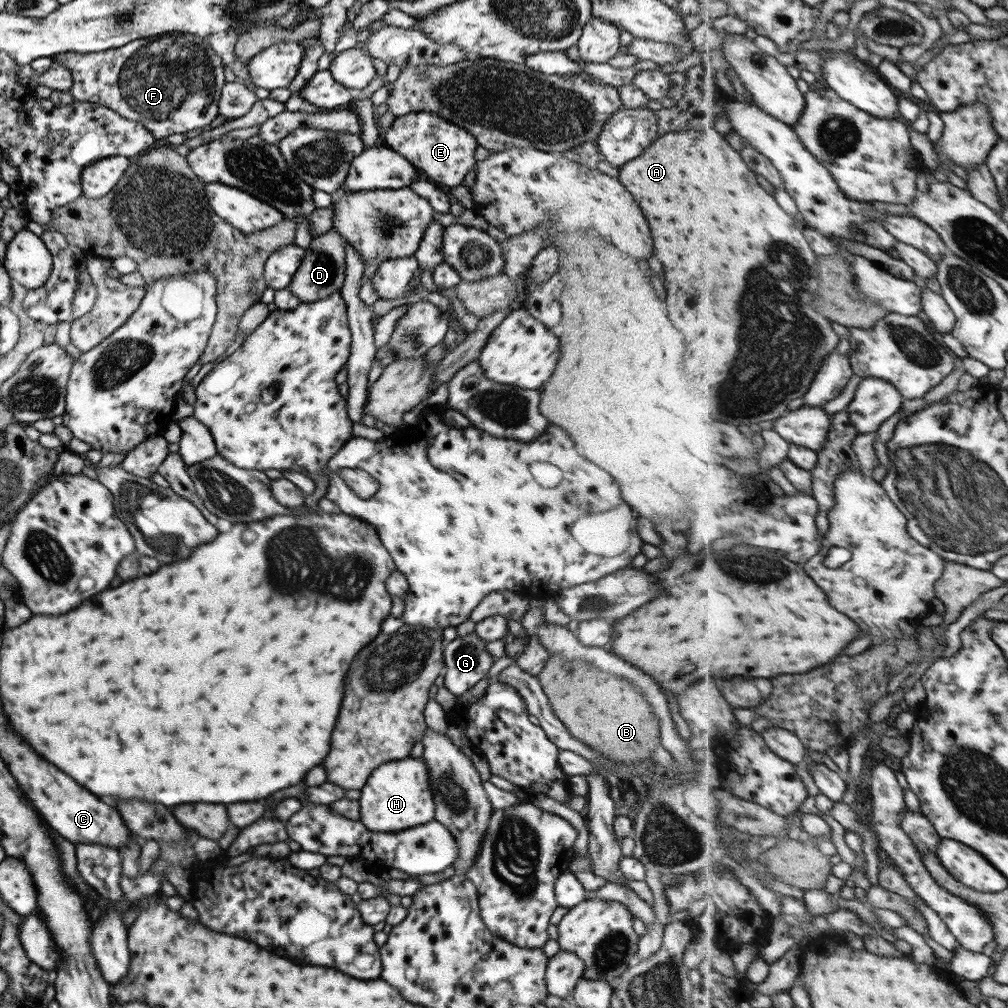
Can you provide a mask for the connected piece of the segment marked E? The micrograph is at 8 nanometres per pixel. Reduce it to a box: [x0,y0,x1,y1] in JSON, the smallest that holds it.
[380,112,478,190]

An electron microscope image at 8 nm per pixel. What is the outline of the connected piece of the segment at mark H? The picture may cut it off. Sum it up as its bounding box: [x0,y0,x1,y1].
[356,756,434,832]

